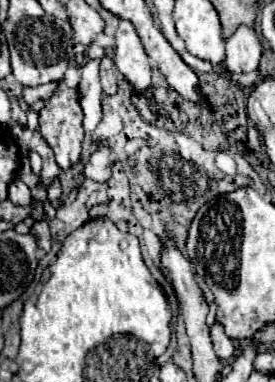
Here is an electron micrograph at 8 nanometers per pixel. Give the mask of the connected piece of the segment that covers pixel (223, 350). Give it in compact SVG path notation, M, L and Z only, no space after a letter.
M213 324L211 326L211 340L213 340L213 350L215 354L221 358L221 360L227 360L233 356L235 352L235 346L233 346L233 340L227 338L225 330L221 324Z

